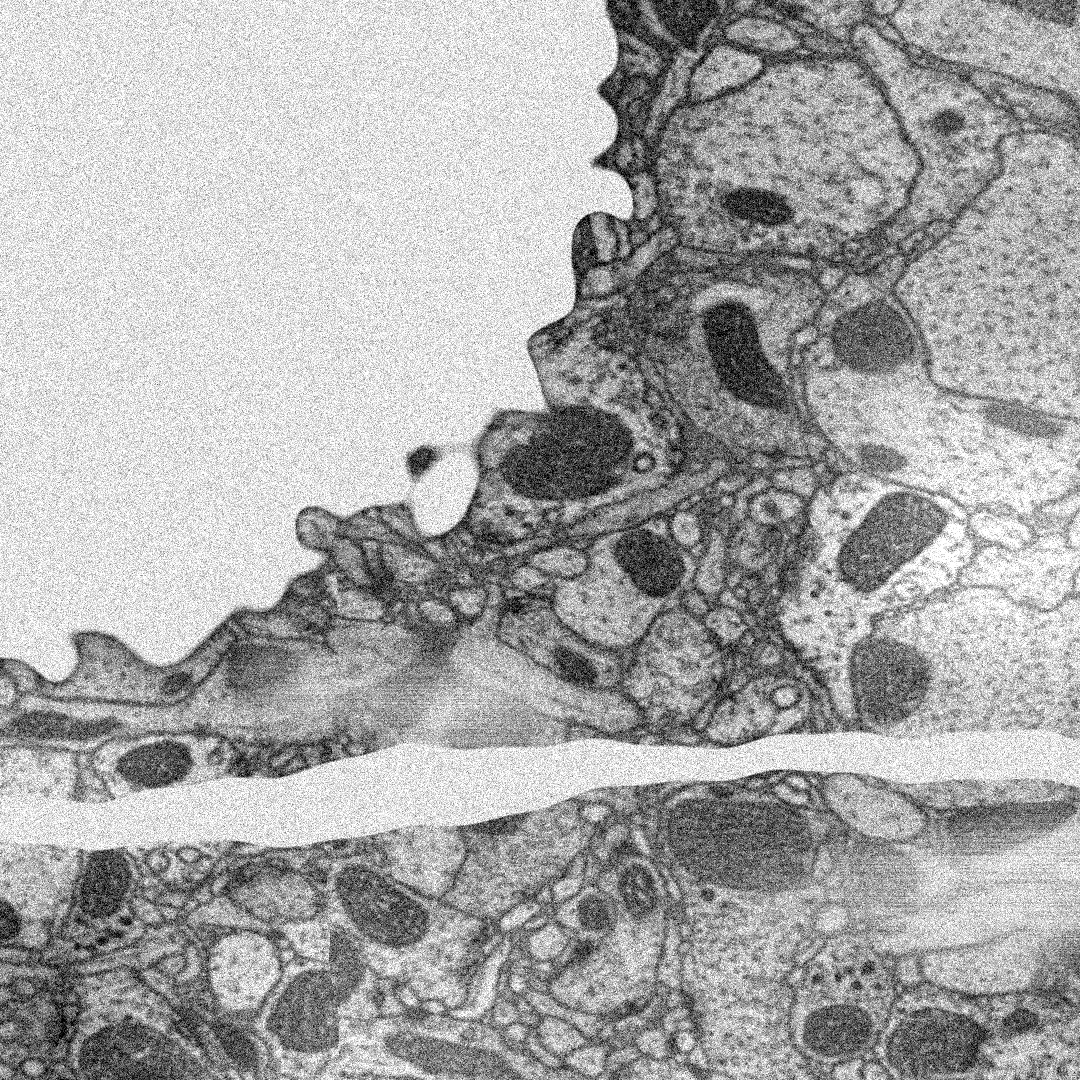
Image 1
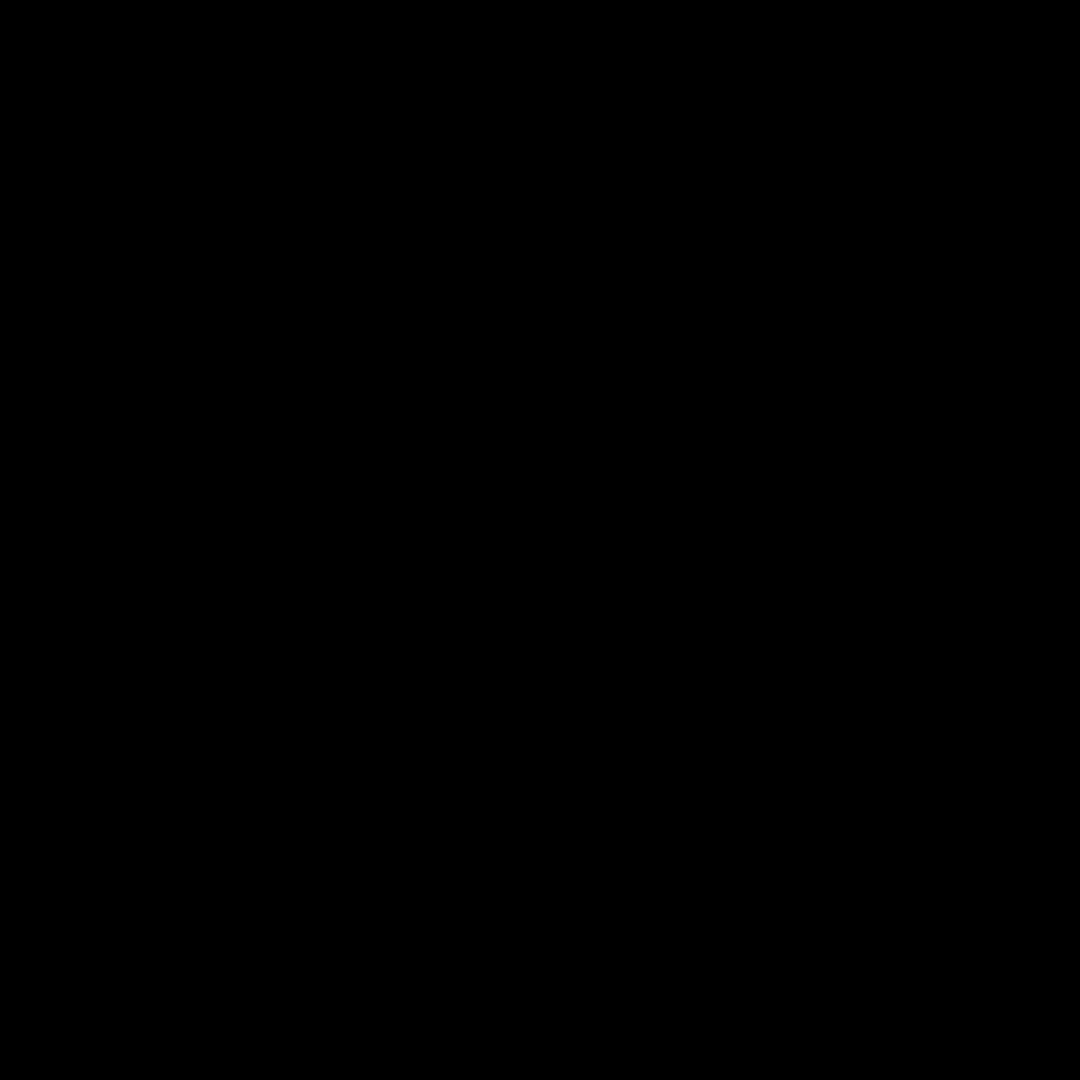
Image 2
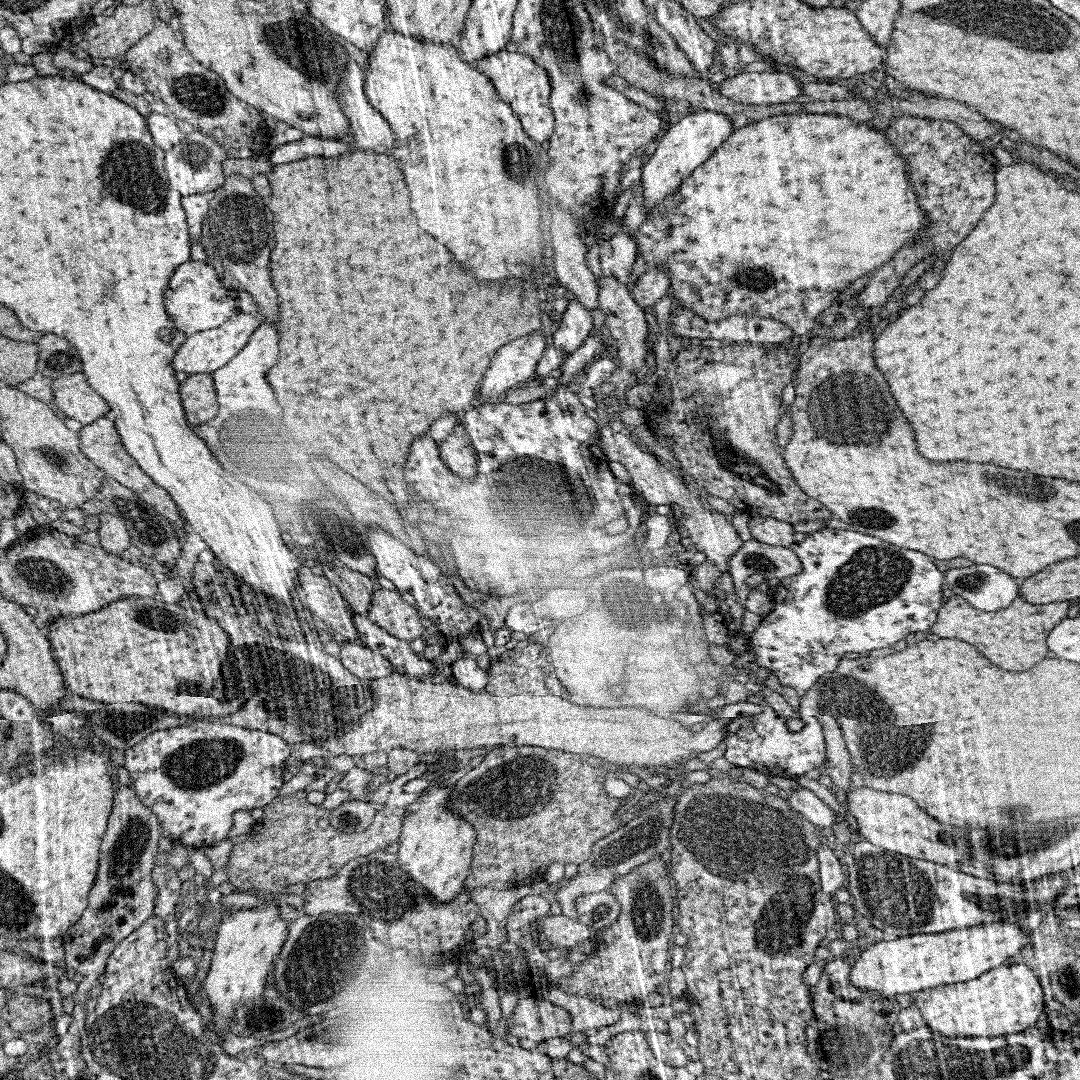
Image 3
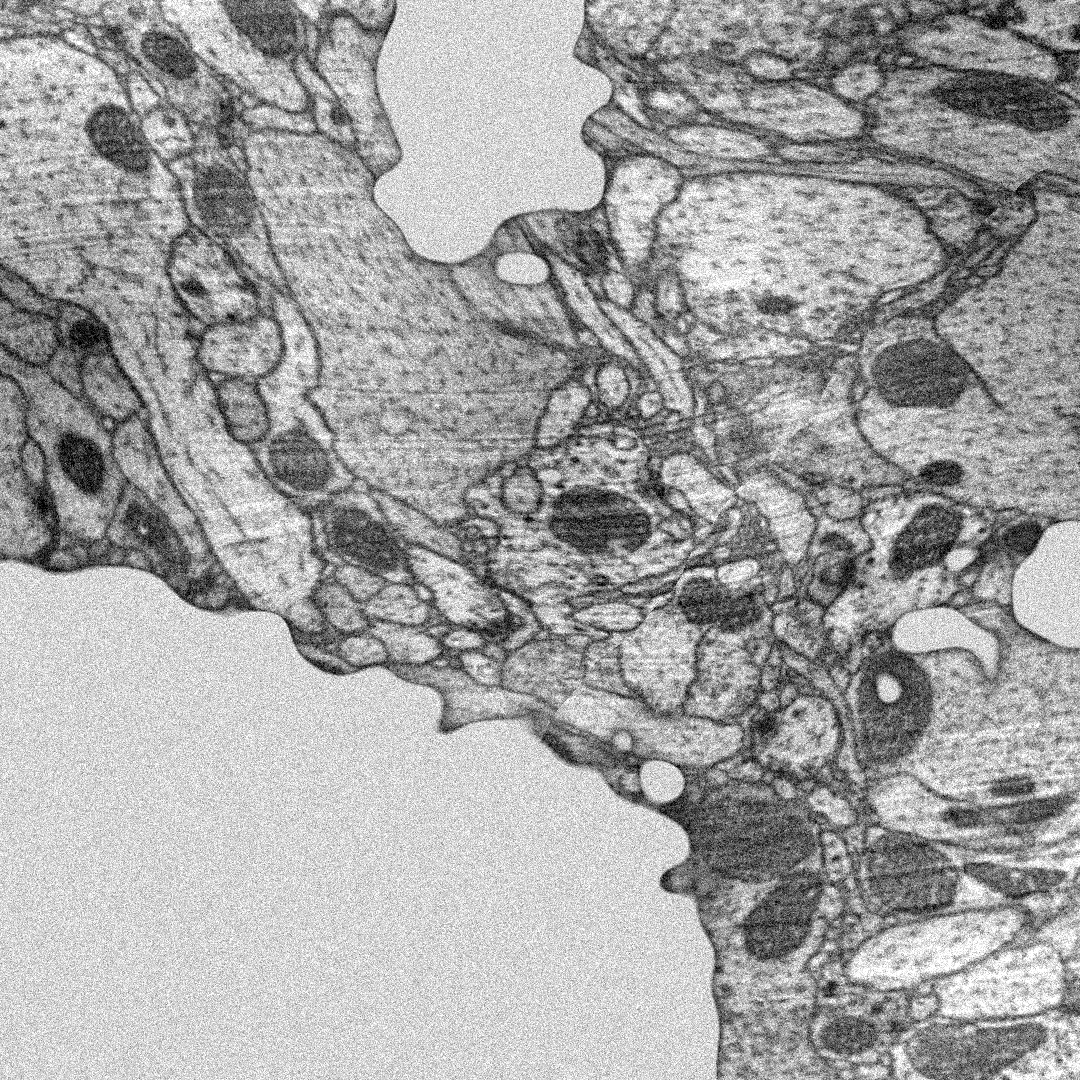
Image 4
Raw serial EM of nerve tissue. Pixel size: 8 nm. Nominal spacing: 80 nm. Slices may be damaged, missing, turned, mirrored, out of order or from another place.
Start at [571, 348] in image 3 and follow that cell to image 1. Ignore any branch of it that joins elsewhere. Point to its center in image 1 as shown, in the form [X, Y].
[602, 235]

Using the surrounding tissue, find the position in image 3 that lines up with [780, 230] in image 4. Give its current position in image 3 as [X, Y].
[794, 182]

